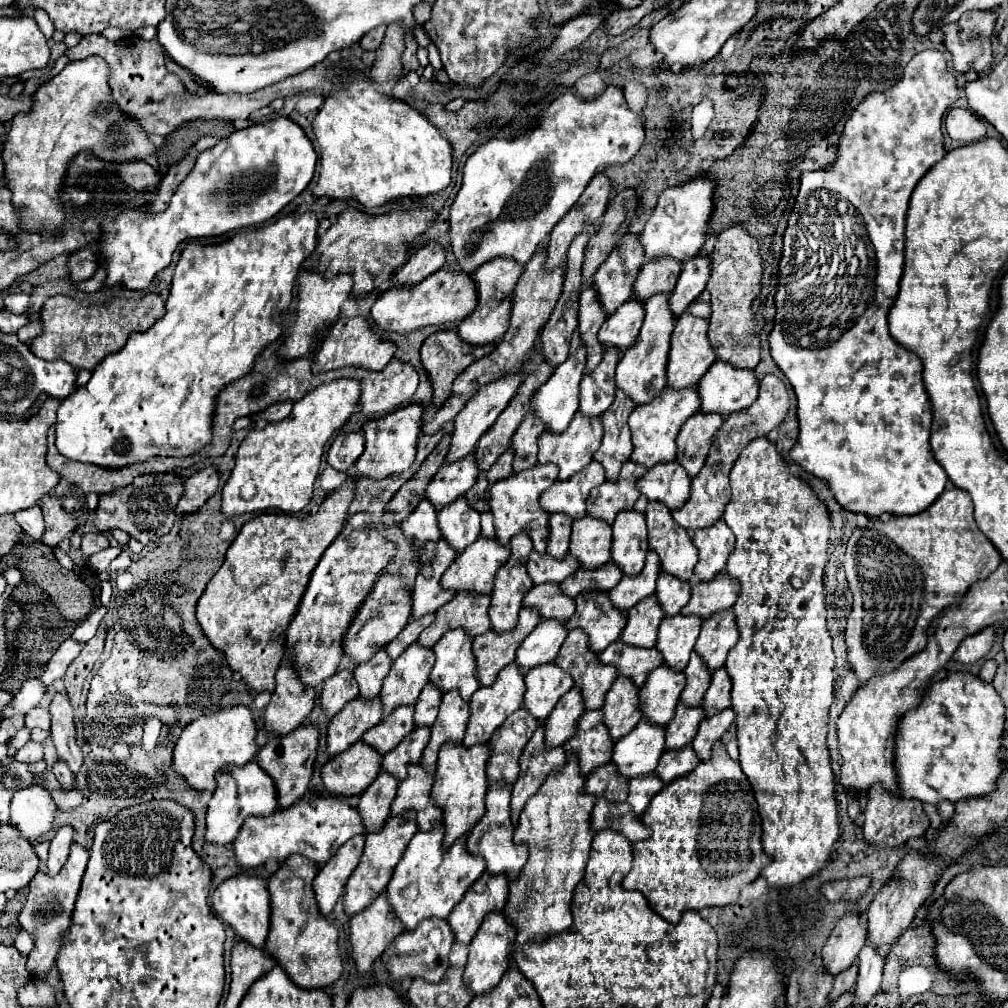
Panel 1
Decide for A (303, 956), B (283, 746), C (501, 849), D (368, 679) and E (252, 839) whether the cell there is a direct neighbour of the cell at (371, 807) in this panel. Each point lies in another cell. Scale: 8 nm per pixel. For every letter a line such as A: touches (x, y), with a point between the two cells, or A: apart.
A: apart
B: apart
C: apart
D: apart
E: touches (361, 819)

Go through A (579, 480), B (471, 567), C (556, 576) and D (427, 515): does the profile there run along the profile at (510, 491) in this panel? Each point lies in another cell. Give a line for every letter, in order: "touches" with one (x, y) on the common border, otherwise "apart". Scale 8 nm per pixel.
A: touches (540, 497)
B: touches (500, 543)
C: touches (539, 552)
D: apart

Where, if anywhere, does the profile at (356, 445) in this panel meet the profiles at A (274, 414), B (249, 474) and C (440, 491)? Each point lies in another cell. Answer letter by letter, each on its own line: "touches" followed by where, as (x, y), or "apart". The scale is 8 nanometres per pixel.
A: apart
B: touches (330, 441)
C: apart

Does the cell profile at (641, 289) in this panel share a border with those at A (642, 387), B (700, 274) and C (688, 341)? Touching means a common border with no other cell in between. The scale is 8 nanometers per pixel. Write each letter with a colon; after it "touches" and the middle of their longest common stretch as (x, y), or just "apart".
A: touches (656, 293)
B: touches (678, 276)
C: apart

